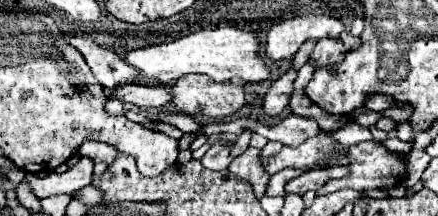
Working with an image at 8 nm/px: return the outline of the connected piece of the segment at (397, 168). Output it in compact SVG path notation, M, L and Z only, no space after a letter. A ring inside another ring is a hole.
M362 142L358 146L346 148L350 162L350 176L342 180L330 180L326 186L318 190L318 196L352 188L358 192L370 188L394 188L404 182L406 178L406 162L404 156L388 152L382 144L376 142Z

